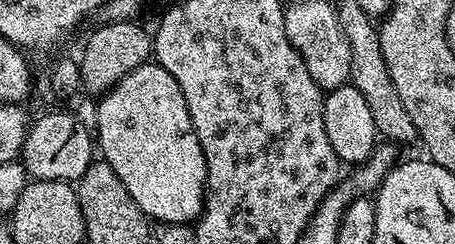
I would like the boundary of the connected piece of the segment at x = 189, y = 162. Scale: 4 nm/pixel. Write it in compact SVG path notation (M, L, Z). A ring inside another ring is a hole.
M145 63L140 68L135 68L129 74L125 74L125 78L121 78L109 91L102 93L100 100L103 101L100 102L99 109L95 112L95 124L93 123L94 131L97 133L97 148L102 159L106 160L109 166L113 166L117 178L121 178L121 182L125 186L125 190L129 190L129 198L133 198L133 202L137 202L139 209L147 215L148 221L151 222L191 224L198 220L199 215L203 213L203 194L207 191L207 167L205 166L205 156L201 150L201 144L193 130L193 122L189 118L189 106L185 106L181 86L177 86L173 74L169 74L169 70L165 70L160 64Z

